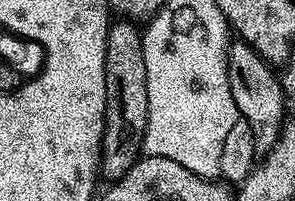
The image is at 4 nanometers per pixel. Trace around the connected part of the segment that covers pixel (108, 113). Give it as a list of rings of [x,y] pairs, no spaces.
[[[117,18],[109,25],[109,33],[107,34],[107,50],[105,51],[105,77],[107,78],[107,106],[105,107],[105,133],[103,134],[103,146],[101,147],[101,170],[100,175],[106,176],[106,181],[112,182],[122,180],[127,174],[127,170],[133,168],[134,162],[139,159],[141,152],[141,140],[145,136],[147,130],[147,62],[143,62],[143,42],[141,41],[143,32],[140,27],[136,28],[136,23],[130,22],[125,18]]]

